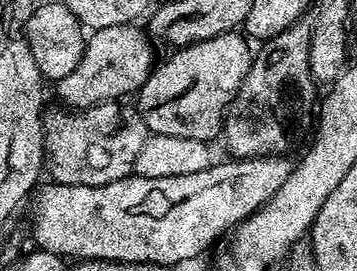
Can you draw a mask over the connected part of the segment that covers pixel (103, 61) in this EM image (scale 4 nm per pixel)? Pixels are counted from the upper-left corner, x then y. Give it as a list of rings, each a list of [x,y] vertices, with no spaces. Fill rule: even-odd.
[[[136,23],[123,26],[107,26],[96,29],[86,39],[83,58],[79,58],[79,66],[67,74],[67,78],[56,81],[57,96],[64,107],[69,110],[84,110],[103,104],[107,100],[120,101],[121,96],[140,92],[143,82],[153,73],[155,44],[147,35],[144,27]]]

